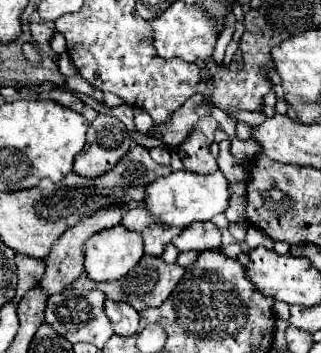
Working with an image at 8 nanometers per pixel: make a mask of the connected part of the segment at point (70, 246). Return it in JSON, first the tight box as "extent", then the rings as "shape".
{"extent":[41,202,139,294],"shape":[[[131,202],[131,206],[127,206],[127,208],[119,208],[119,206],[107,208],[107,210],[101,210],[101,212],[93,214],[93,216],[89,216],[89,218],[83,218],[79,224],[75,224],[73,228],[69,228],[69,230],[55,242],[51,254],[45,258],[47,270],[45,270],[45,274],[43,274],[41,286],[43,286],[49,294],[63,292],[65,286],[71,284],[71,282],[83,272],[83,258],[85,258],[85,250],[83,250],[83,248],[85,248],[85,242],[87,242],[93,234],[97,234],[99,230],[105,230],[105,228],[111,228],[111,226],[121,224],[123,214],[125,214],[129,208],[137,208],[137,206],[139,206],[139,204],[133,204],[133,202]]]}

